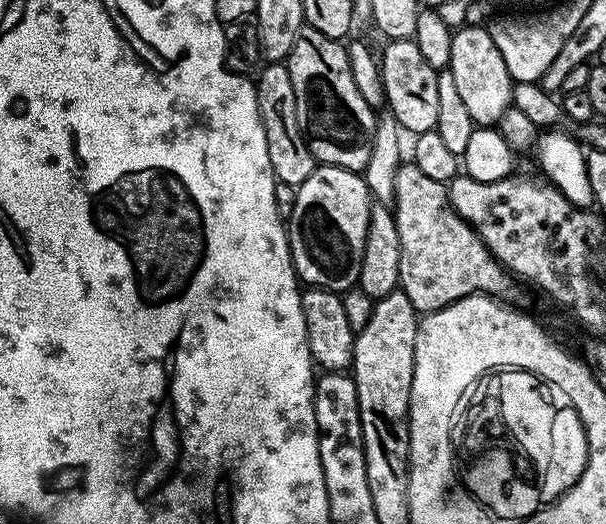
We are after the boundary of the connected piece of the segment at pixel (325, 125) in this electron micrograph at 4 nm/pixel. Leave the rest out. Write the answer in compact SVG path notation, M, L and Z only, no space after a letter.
M310 27L300 29L286 61L290 82L294 82L298 102L298 126L312 156L320 164L333 164L351 172L363 173L374 146L377 113L358 94L354 74L350 74L348 49L341 41L326 38Z

